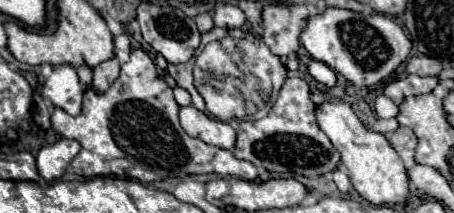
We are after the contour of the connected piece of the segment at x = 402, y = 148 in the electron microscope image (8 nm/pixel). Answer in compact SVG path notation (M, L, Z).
M400 126L394 132L386 132L386 138L396 152L414 152L416 150L416 136L406 126Z

